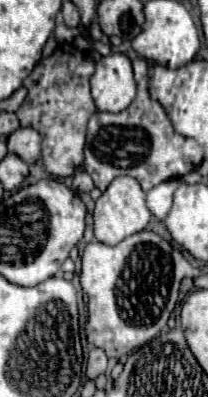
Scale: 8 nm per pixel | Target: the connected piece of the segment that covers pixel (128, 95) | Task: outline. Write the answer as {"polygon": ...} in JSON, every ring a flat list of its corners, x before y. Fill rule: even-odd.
{"polygon":[[109,54,103,56,97,62,95,74,91,76,91,94,95,100,97,110,105,112,123,112,135,100,135,78,133,78,133,66,131,60,125,54]]}

